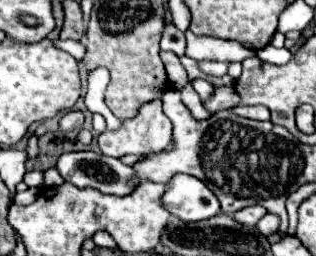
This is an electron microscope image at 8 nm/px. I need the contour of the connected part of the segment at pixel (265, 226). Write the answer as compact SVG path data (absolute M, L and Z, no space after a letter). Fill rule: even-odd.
M271 213L261 217L257 223L257 229L263 233L263 237L269 237L271 233L275 233L277 227L279 227L279 219L277 219L277 215L271 215Z

